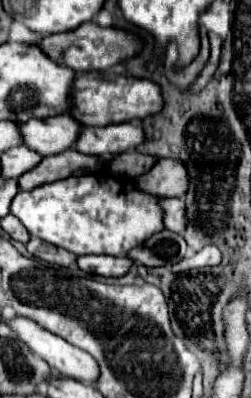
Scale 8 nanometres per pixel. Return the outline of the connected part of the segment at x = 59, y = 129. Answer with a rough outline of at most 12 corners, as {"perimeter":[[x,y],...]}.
{"perimeter":[[70,115],[16,123],[22,143],[42,157],[74,147]]}

